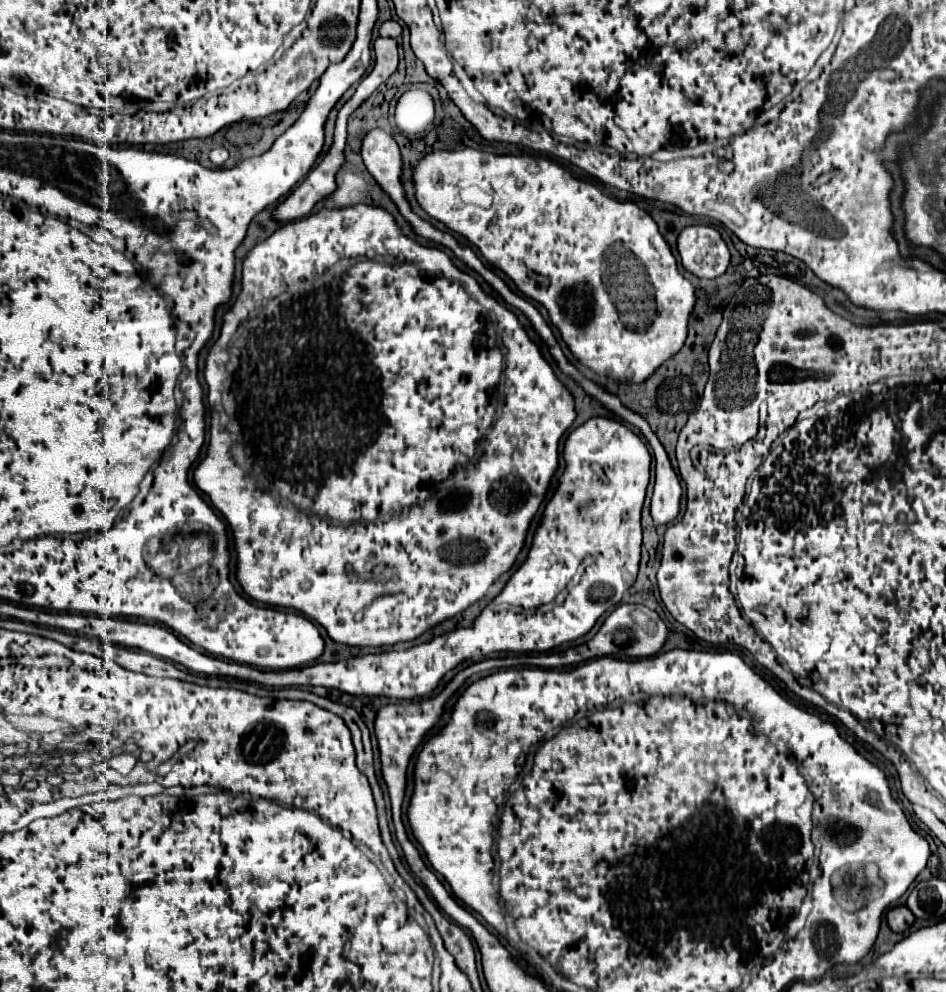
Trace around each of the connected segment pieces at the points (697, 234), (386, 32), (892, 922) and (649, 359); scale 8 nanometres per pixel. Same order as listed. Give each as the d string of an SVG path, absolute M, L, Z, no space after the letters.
M686 226L678 236L682 266L698 278L718 278L730 264L730 252L718 230L710 226Z
M386 20L382 26L380 26L380 36L388 36L388 38L398 38L402 34L402 28L398 22L394 20Z
M896 906L888 912L888 926L894 932L906 932L914 924L914 914L906 906Z
M464 148L464 150L456 150L456 152L448 152L448 150L430 152L414 168L414 184L416 184L416 200L420 202L424 212L428 212L432 218L444 222L450 230L466 236L474 246L478 246L482 256L492 266L500 268L508 278L512 278L512 282L518 286L520 292L524 292L532 300L540 302L548 310L552 324L560 330L564 342L570 346L574 356L588 368L596 370L598 374L606 374L618 382L642 382L664 360L668 360L672 354L676 354L684 346L684 340L688 334L688 330L686 330L688 316L694 308L694 286L678 272L676 258L672 256L670 246L666 244L662 234L658 232L656 222L644 210L640 210L635 202L620 201L608 196L597 185L574 177L570 172L566 172L564 168L556 166L554 162L550 162L546 158L496 156L496 154L472 150L472 148Z

